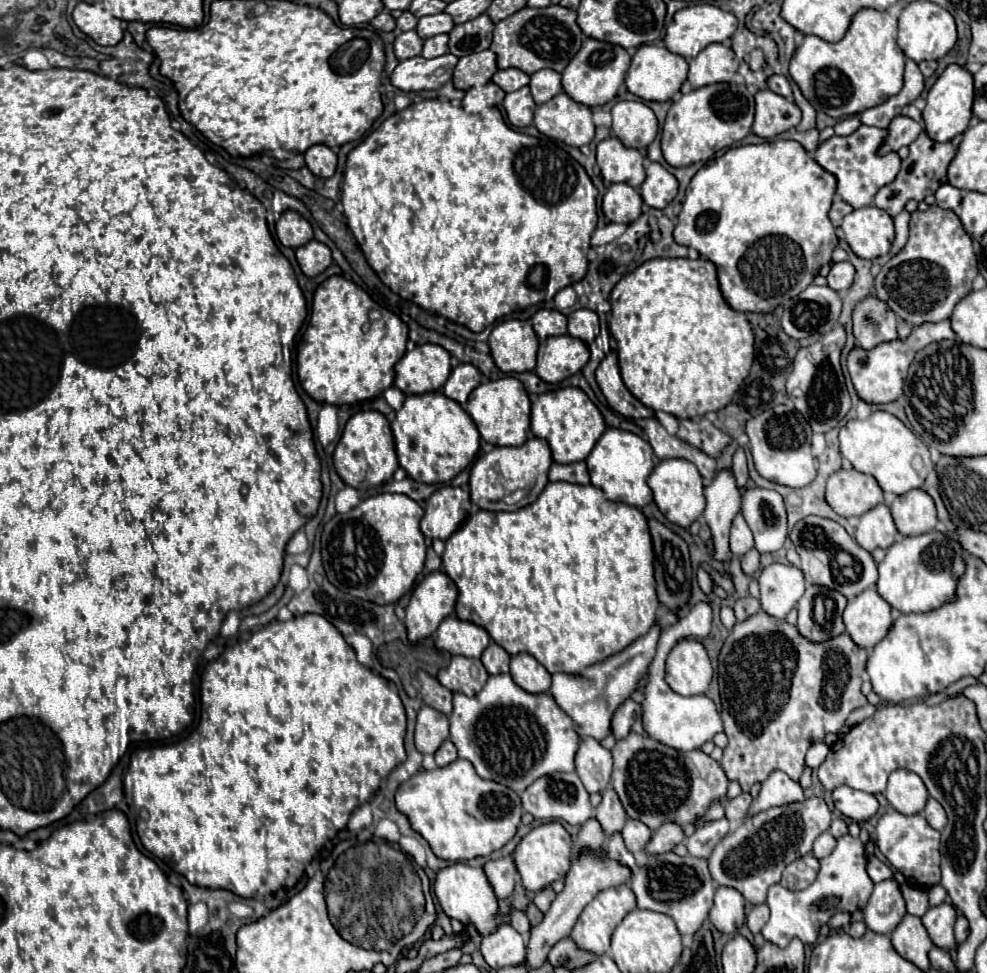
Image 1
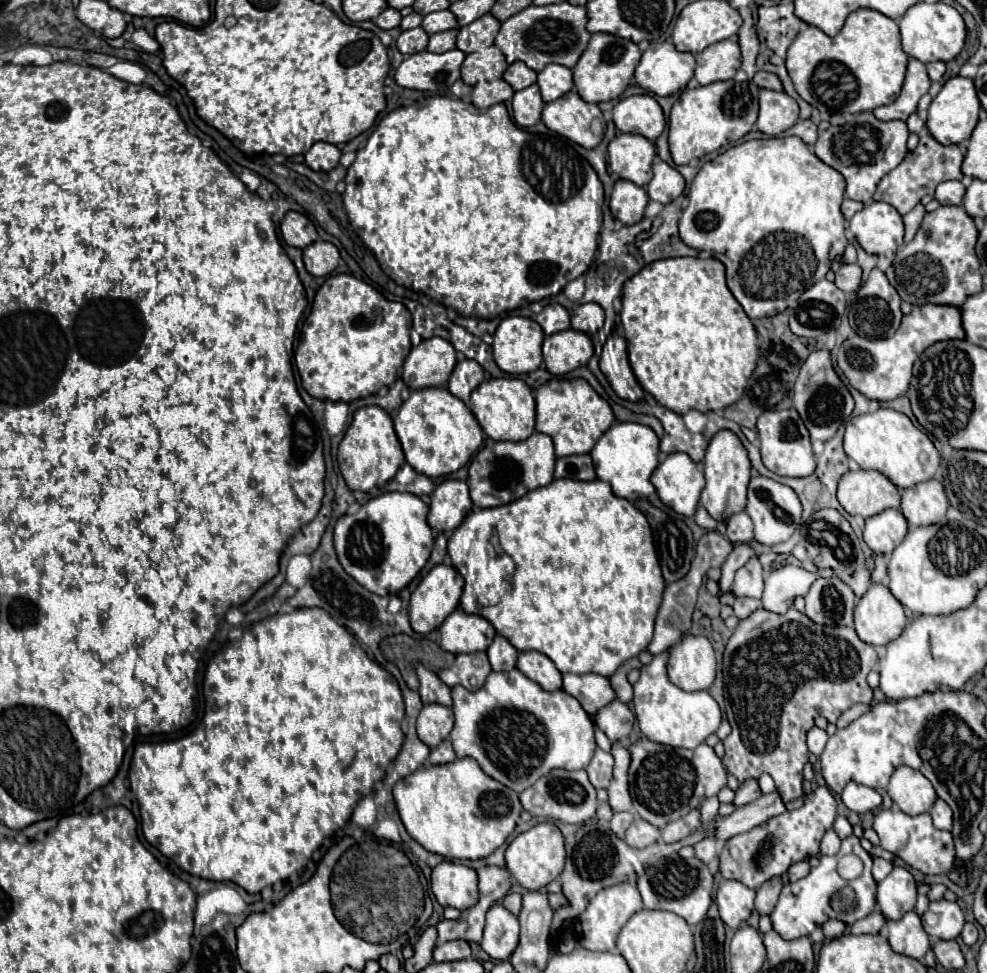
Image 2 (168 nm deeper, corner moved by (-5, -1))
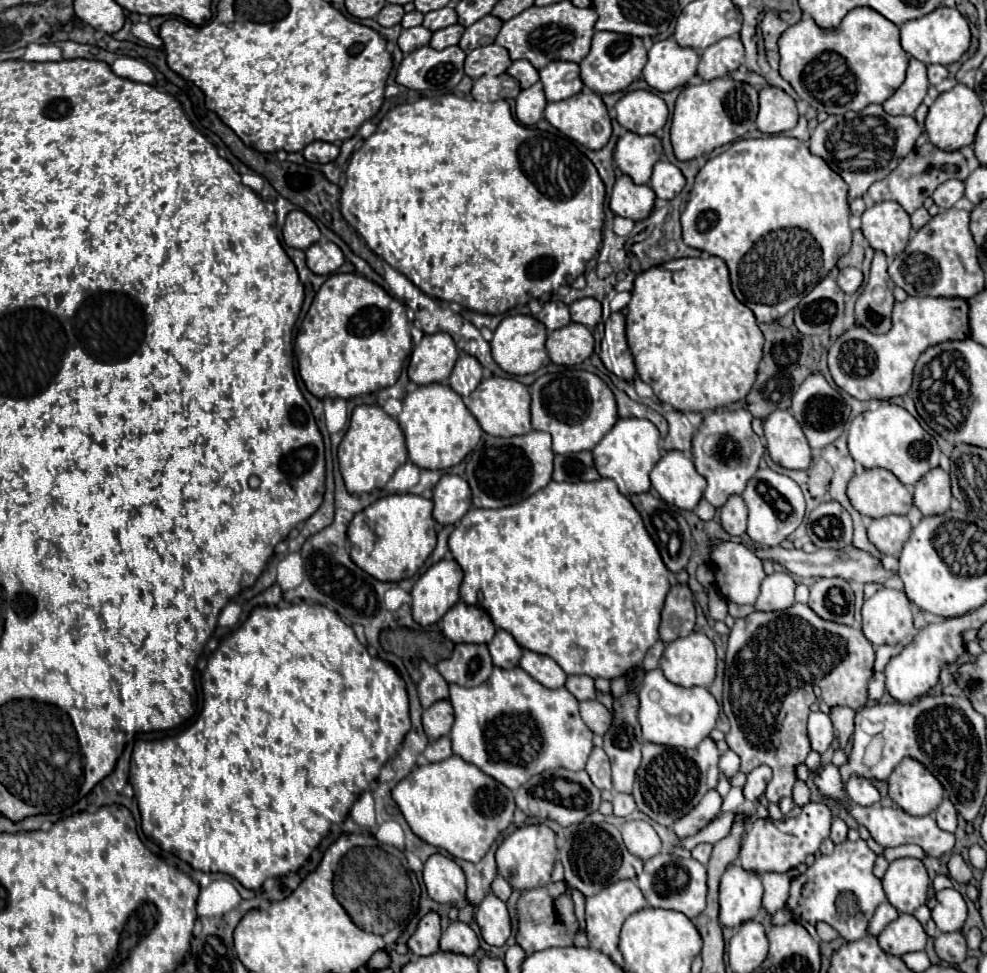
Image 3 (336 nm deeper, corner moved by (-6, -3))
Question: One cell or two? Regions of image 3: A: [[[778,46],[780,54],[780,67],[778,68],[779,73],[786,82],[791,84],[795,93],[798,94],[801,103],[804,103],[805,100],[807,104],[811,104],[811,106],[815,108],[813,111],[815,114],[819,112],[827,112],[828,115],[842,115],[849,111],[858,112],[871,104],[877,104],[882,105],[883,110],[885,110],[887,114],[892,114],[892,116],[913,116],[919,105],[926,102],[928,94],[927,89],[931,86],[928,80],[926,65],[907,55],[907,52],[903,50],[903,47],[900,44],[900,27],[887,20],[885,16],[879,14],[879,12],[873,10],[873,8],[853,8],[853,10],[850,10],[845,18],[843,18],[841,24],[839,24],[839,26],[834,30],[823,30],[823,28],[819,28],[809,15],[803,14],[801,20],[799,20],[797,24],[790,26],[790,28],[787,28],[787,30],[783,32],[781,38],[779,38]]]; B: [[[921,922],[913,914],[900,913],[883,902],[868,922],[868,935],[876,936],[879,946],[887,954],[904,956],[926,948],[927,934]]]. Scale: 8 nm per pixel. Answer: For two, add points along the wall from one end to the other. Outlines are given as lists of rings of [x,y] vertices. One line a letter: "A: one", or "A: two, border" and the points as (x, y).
A: two, border (910, 57), (904, 79), (882, 105)
B: two, border (899, 912), (888, 924), (876, 937)

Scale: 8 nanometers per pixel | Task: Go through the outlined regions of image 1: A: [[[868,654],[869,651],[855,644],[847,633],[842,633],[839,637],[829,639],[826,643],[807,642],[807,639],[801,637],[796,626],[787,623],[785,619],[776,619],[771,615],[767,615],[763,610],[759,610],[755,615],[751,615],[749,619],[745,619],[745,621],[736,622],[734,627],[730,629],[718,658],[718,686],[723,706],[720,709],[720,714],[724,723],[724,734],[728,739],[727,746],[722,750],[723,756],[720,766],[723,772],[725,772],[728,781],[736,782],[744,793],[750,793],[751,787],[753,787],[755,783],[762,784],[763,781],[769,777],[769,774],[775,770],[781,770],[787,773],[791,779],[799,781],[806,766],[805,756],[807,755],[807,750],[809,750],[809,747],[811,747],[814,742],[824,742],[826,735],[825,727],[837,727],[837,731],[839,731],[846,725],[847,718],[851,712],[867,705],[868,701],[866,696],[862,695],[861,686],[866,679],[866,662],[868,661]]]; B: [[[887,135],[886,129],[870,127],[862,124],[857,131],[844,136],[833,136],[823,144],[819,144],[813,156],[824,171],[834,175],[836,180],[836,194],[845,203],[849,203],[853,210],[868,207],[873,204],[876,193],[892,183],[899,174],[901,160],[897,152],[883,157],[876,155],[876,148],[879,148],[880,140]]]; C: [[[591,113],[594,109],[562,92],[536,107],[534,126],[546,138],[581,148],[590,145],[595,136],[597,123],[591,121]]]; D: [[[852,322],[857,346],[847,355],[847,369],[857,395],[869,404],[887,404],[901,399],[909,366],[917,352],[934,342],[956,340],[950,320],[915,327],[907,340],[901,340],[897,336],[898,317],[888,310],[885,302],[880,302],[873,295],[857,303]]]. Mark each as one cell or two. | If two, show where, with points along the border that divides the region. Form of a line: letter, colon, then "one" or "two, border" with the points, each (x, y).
A: one
B: one
C: one
D: two, border (897, 338), (893, 341), (883, 342), (871, 350), (857, 345)

